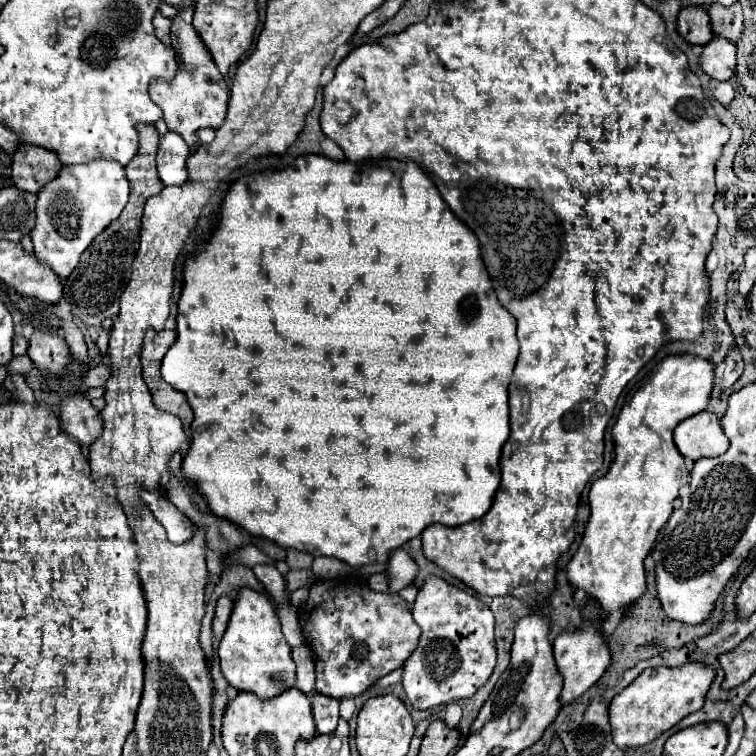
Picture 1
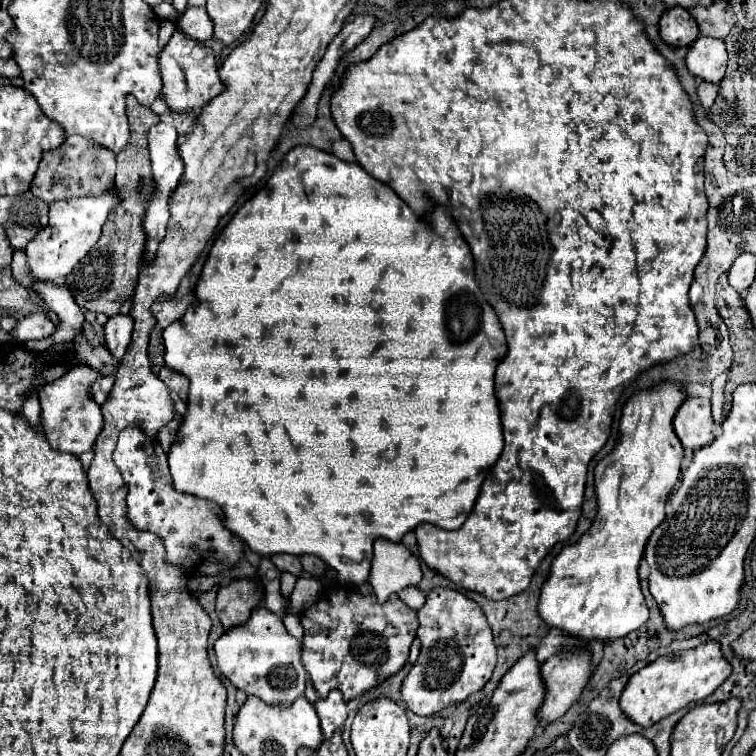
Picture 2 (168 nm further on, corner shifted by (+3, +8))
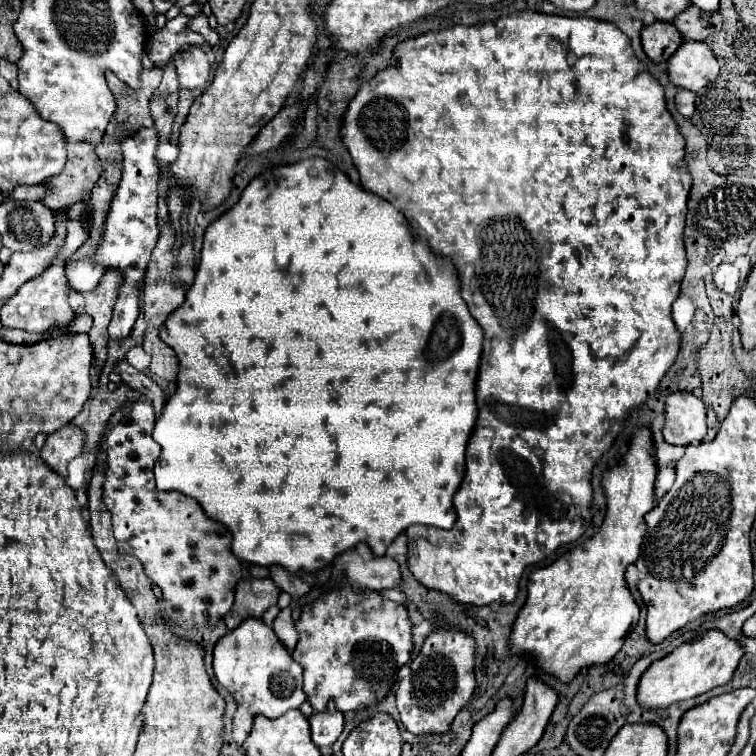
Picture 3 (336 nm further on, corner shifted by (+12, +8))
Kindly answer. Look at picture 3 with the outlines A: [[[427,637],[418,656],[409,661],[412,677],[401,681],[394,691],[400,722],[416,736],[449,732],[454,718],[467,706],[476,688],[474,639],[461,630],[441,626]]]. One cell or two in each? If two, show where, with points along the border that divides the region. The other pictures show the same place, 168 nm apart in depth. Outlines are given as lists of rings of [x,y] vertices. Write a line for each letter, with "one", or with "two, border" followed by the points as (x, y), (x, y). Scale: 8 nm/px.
A: one

